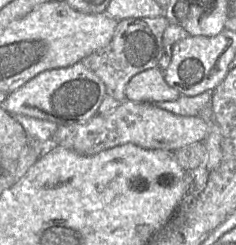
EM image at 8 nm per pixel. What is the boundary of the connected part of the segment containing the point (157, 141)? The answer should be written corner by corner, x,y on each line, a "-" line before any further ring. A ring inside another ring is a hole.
123,101
107,115
96,115
78,124
58,125
52,136
53,146
61,146
82,155
94,155
124,144
144,149
176,151
196,142
203,142
209,133
209,124
199,116
179,116
153,103

